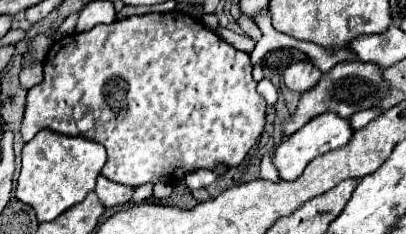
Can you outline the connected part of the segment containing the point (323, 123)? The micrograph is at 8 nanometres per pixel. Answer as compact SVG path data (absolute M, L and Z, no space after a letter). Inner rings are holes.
M321 113L321 115L313 117L309 123L305 123L299 131L295 131L289 139L285 139L275 149L273 165L279 169L281 179L293 181L303 173L303 169L309 165L309 161L313 161L315 157L319 157L319 155L323 155L327 151L333 151L333 149L339 149L339 147L347 145L351 141L353 133L355 133L355 129L351 127L349 119L343 119L337 113Z

